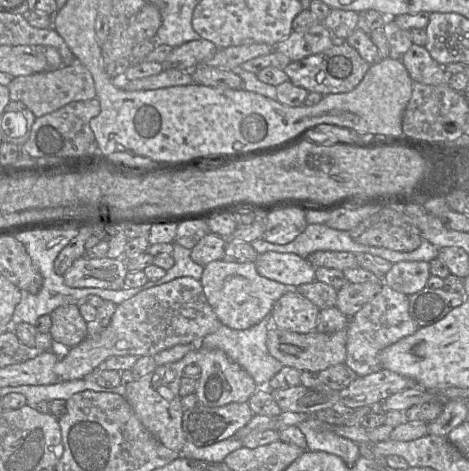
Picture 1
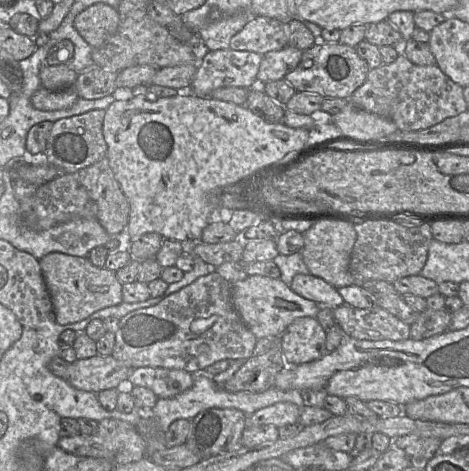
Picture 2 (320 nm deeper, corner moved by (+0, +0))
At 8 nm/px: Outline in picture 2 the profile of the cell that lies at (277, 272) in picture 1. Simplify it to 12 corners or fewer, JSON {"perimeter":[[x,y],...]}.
{"perimeter":[[297,274],[289,288],[321,307],[344,304],[337,288],[311,274]]}

